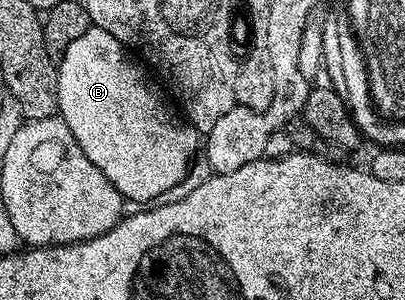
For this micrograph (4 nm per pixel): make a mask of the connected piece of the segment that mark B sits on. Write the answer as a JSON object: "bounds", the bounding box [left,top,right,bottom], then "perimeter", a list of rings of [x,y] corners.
{"bounds":[57,27,200,203],"perimeter":[[[92,27],[68,46],[57,66],[58,113],[62,121],[68,123],[72,135],[76,135],[80,151],[100,167],[104,179],[120,191],[123,199],[154,203],[164,191],[172,191],[186,180],[186,172],[196,157],[194,152],[200,149],[200,134],[165,96],[158,94],[157,87],[146,78],[147,70],[131,56],[126,46],[108,35],[108,31]]]}

